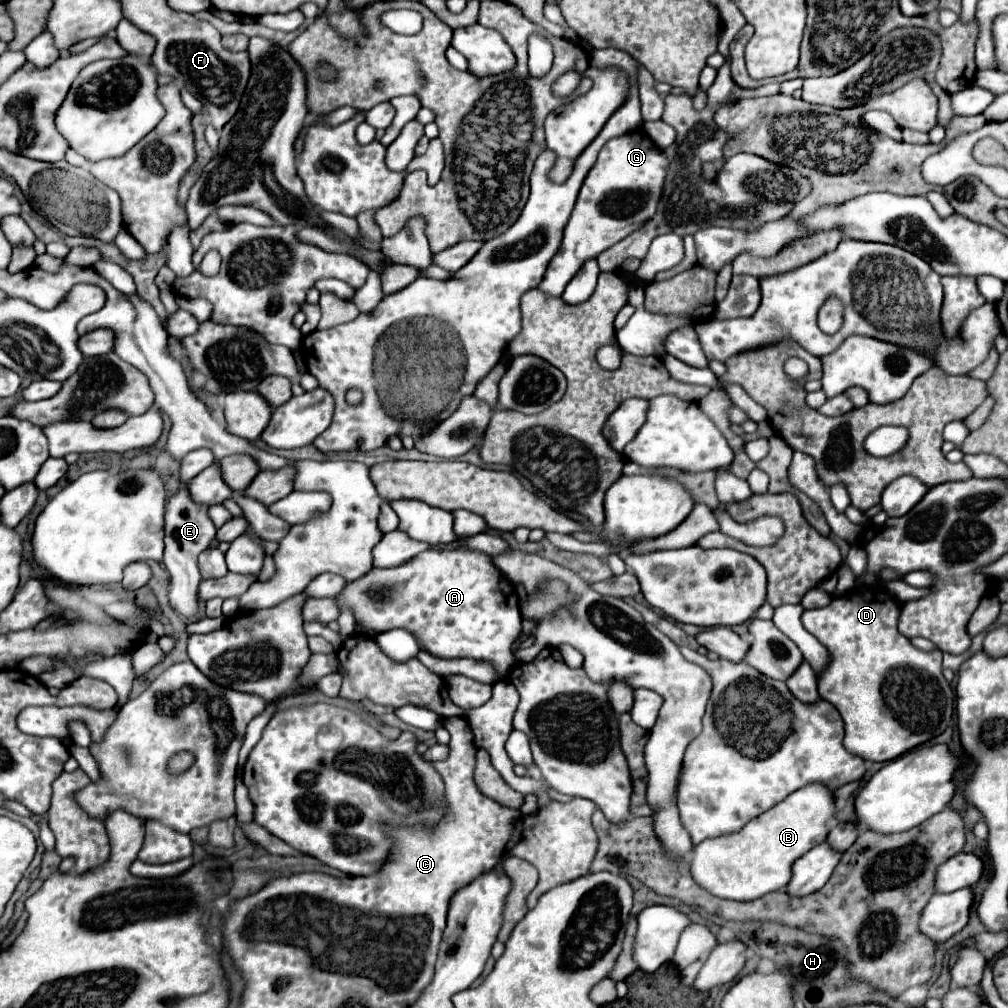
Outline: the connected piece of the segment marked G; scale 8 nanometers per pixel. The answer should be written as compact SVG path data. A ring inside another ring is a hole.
M636 128L624 136L612 138L600 150L596 164L580 188L576 206L564 228L562 246L552 258L538 290L546 292L548 296L560 296L570 278L586 260L596 258L602 250L644 226L656 214L668 166L668 156L650 140L644 128Z

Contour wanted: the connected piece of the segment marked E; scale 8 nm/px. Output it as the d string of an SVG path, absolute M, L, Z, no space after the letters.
M180 484L180 488L168 498L166 504L166 550L164 550L164 566L170 572L170 604L182 616L194 616L198 612L198 584L200 572L196 566L198 554L210 546L216 536L216 526L208 516L206 504L198 504L192 500L188 492L188 484Z

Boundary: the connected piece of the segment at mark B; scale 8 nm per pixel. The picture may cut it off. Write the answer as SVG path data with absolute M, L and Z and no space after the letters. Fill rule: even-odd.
M818 782L808 784L740 830L708 838L694 846L692 876L710 894L726 900L756 900L758 896L780 890L792 878L794 860L826 840L826 824L834 818L834 812L836 800L832 788Z

